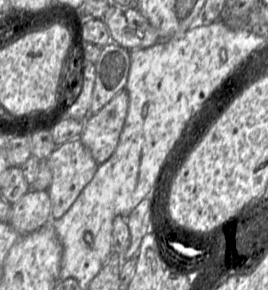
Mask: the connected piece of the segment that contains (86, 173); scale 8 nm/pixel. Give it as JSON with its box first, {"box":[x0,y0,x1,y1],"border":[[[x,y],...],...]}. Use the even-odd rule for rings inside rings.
{"box":[47,138,98,221],"border":[[[79,138],[57,146],[47,158],[52,183],[47,190],[52,202],[52,221],[60,219],[73,205],[85,186],[95,175],[98,164]]]}

